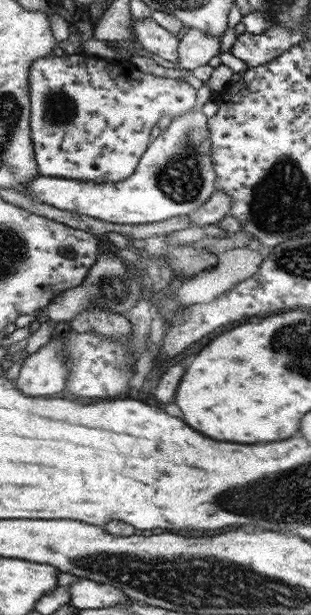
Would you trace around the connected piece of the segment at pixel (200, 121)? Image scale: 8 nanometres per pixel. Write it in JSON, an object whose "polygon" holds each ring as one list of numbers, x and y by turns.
{"polygon":[[192,108,180,117,174,117,166,129,162,129,160,135,151,139,151,144,143,154,136,172,128,179,118,182,95,183,94,181,80,181,69,178,58,178,38,175,26,189,27,194,36,198,39,202,48,203,65,211,74,211,84,216,112,222,114,224,150,224,150,222,162,222,173,216,189,215,201,208,211,200,218,189,218,175,215,171,215,163,211,156,211,127,210,118,204,115,202,110]]}

